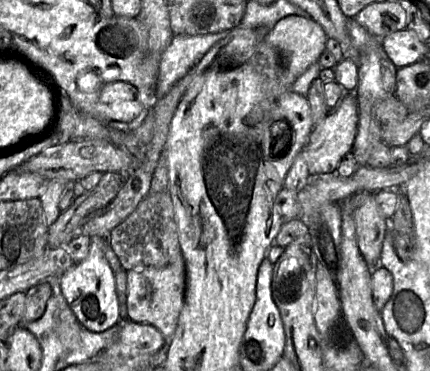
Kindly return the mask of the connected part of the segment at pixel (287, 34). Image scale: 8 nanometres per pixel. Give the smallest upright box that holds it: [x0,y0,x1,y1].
[261,16,327,80]

